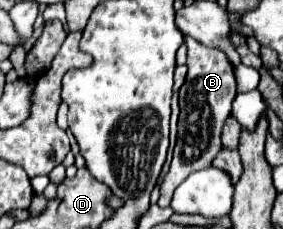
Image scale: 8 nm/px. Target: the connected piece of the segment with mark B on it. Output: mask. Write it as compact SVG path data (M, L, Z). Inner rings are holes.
M185 37L187 45L187 79L179 89L179 127L177 127L177 143L173 151L173 161L169 173L161 181L161 197L159 205L169 207L173 191L195 171L205 169L213 163L213 157L221 151L221 133L223 125L231 115L231 103L237 95L237 81L233 73L233 65L229 63L227 55L221 49L213 49L201 45L199 41Z

